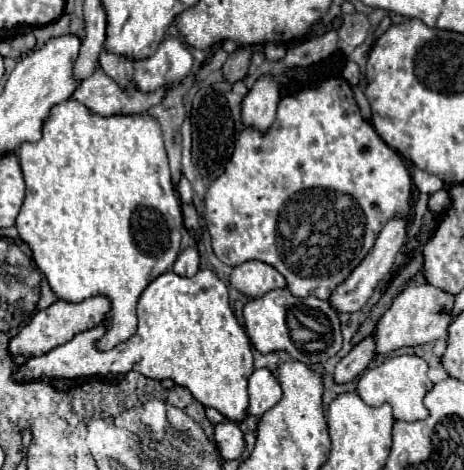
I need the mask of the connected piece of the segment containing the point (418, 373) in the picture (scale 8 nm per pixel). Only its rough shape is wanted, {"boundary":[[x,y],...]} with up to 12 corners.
{"boundary":[[414,354],[386,358],[358,380],[370,406],[388,402],[396,420],[430,414],[434,384]]}

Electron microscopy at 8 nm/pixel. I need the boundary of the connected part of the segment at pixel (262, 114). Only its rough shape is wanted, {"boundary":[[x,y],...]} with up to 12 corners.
{"boundary":[[262,76],[242,100],[242,124],[264,134],[280,94]]}

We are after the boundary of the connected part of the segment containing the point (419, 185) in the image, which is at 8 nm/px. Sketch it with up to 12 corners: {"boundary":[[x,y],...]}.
{"boundary":[[412,164],[416,190],[428,196],[444,188],[434,174]]}

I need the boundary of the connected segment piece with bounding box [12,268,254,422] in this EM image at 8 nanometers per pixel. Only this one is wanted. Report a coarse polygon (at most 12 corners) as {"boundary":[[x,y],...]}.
{"boundary":[[208,268],[158,276],[138,332],[104,328],[20,364],[14,382],[126,374],[248,416],[250,338]]}

